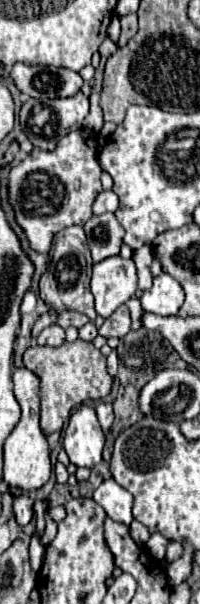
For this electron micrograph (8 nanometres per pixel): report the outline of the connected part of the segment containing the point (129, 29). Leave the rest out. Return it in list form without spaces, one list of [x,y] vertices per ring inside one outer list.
[[[122,16],[120,24],[122,24],[122,34],[120,34],[118,46],[126,46],[126,42],[130,38],[134,38],[134,34],[138,32],[138,18],[136,16]]]

